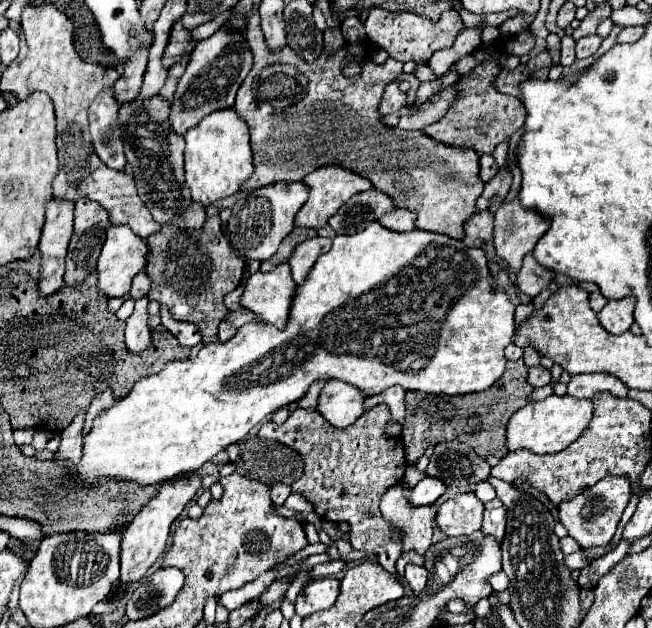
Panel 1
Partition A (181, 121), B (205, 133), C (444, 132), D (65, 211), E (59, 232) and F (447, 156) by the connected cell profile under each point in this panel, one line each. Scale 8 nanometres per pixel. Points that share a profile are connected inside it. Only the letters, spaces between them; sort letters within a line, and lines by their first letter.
A
B
C
D E
F

